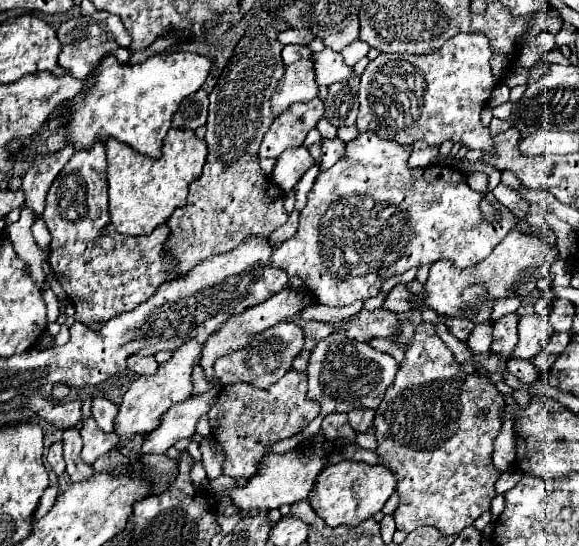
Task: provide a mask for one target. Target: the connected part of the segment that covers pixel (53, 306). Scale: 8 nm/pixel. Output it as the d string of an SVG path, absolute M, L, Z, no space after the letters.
M41 291L41 295L43 295L43 299L45 299L45 303L47 303L47 321L49 323L53 323L53 321L57 321L57 317L59 317L59 299L55 297L55 293L49 293L49 291Z

